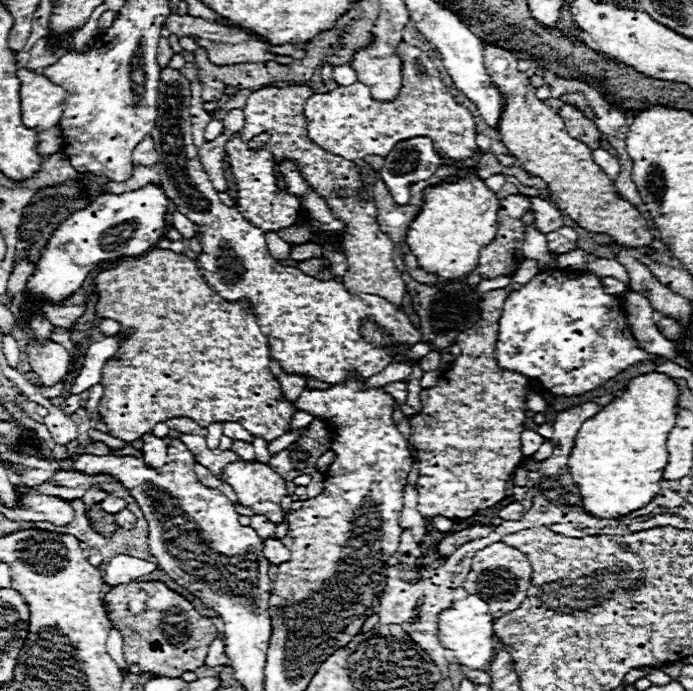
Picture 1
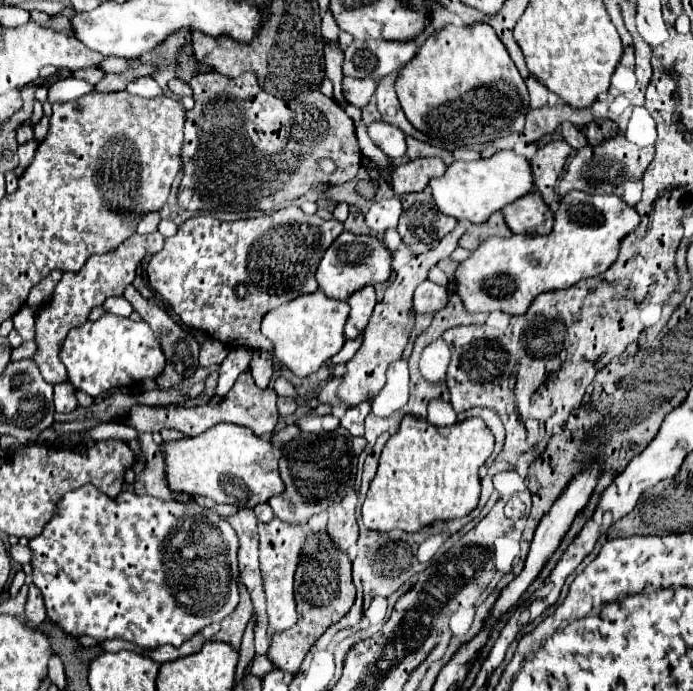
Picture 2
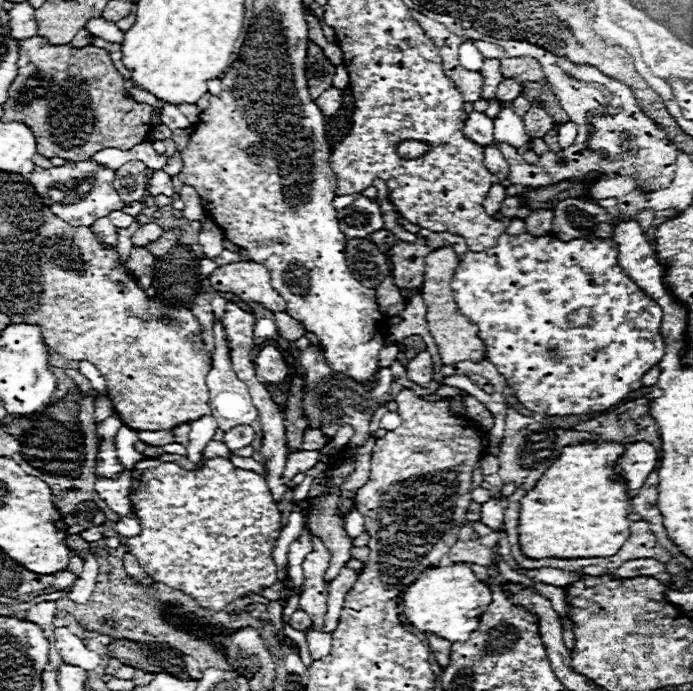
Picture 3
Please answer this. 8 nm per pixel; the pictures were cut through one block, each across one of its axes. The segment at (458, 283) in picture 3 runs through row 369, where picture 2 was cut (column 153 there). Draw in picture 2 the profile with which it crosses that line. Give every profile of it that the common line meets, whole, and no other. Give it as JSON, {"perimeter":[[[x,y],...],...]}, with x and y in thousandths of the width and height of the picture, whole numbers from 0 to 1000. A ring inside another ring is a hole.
{"perimeter":[[[124,700],[113,709],[95,712],[89,724],[81,729],[78,747],[66,755],[66,764],[61,767],[58,776],[43,781],[43,796],[46,796],[46,845],[63,857],[63,874],[66,874],[66,889],[69,897],[81,906],[89,909],[98,920],[115,923],[115,920],[133,920],[141,929],[156,926],[156,923],[176,923],[185,926],[208,941],[225,941],[231,935],[251,935],[257,938],[263,929],[274,926],[280,918],[286,918],[291,909],[309,900],[320,900],[326,891],[332,891],[341,877],[343,877],[343,839],[346,839],[346,822],[343,822],[343,776],[338,764],[323,755],[320,747],[315,747],[309,738],[291,732],[283,721],[268,721],[268,724],[228,724],[214,715],[193,715],[188,709],[173,712],[170,721],[159,721],[150,712],[141,712],[136,700]]]}

